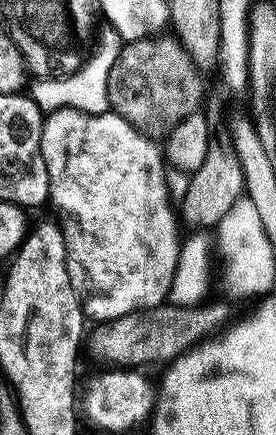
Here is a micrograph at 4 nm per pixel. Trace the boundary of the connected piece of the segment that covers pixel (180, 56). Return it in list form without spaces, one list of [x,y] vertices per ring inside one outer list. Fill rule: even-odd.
[[[136,38],[124,43],[123,52],[121,48],[109,70],[107,83],[110,111],[148,138],[166,137],[177,122],[200,111],[204,103],[202,75],[189,53],[178,39],[159,39],[163,38]]]

